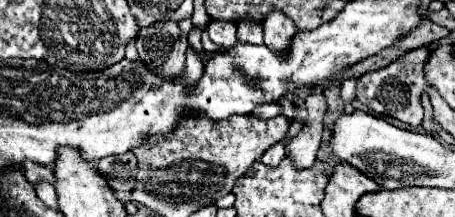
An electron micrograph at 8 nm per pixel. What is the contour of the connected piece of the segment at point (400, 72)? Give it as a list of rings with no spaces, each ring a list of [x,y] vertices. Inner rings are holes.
[[[420,47],[416,51],[408,51],[402,59],[392,61],[388,67],[374,71],[374,73],[364,73],[358,79],[356,87],[356,97],[372,109],[376,115],[390,115],[410,127],[418,127],[422,123],[422,105],[420,105],[420,95],[428,91],[428,83],[424,79],[424,63],[428,61],[430,51],[426,47]]]

